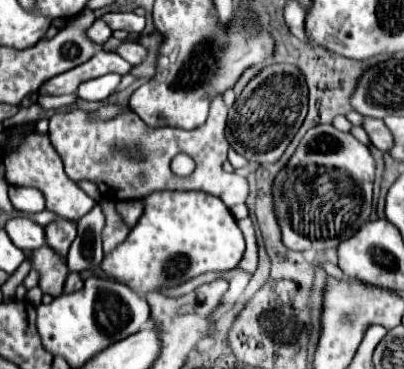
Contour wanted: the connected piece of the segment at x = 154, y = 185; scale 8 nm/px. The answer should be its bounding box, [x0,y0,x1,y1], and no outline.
[50,96,248,208]

